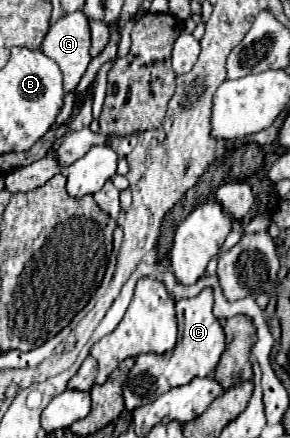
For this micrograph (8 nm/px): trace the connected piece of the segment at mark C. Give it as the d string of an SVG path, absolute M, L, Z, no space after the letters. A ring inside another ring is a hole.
M205 287L197 297L181 299L175 303L178 323L177 342L175 349L165 355L139 355L135 365L131 367L127 381L123 383L123 399L125 409L133 411L135 407L147 405L155 401L165 391L187 385L195 377L207 377L215 371L221 353L225 349L225 335L219 321L211 313L213 309L213 291Z

